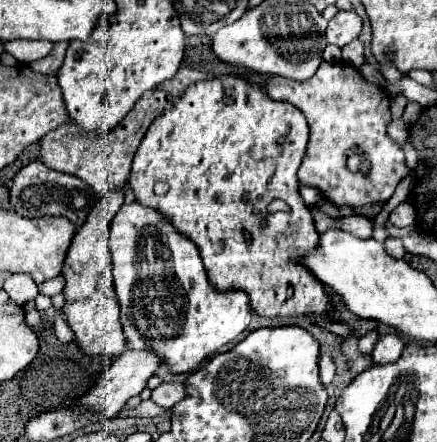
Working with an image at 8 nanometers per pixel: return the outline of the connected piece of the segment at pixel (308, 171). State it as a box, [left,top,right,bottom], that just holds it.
[267,61,409,207]

